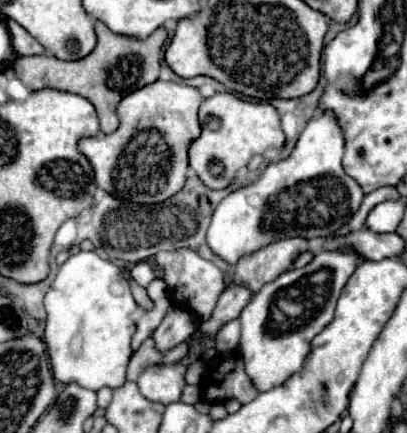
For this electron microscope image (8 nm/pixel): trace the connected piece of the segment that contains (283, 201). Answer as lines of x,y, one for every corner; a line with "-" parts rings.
332,110
318,112
300,134
290,158
270,164
252,186
226,196
212,214
206,234
208,246
226,262
236,264
240,256
250,254
274,240
304,236
308,240
328,236
360,208
364,192
342,168
344,134

